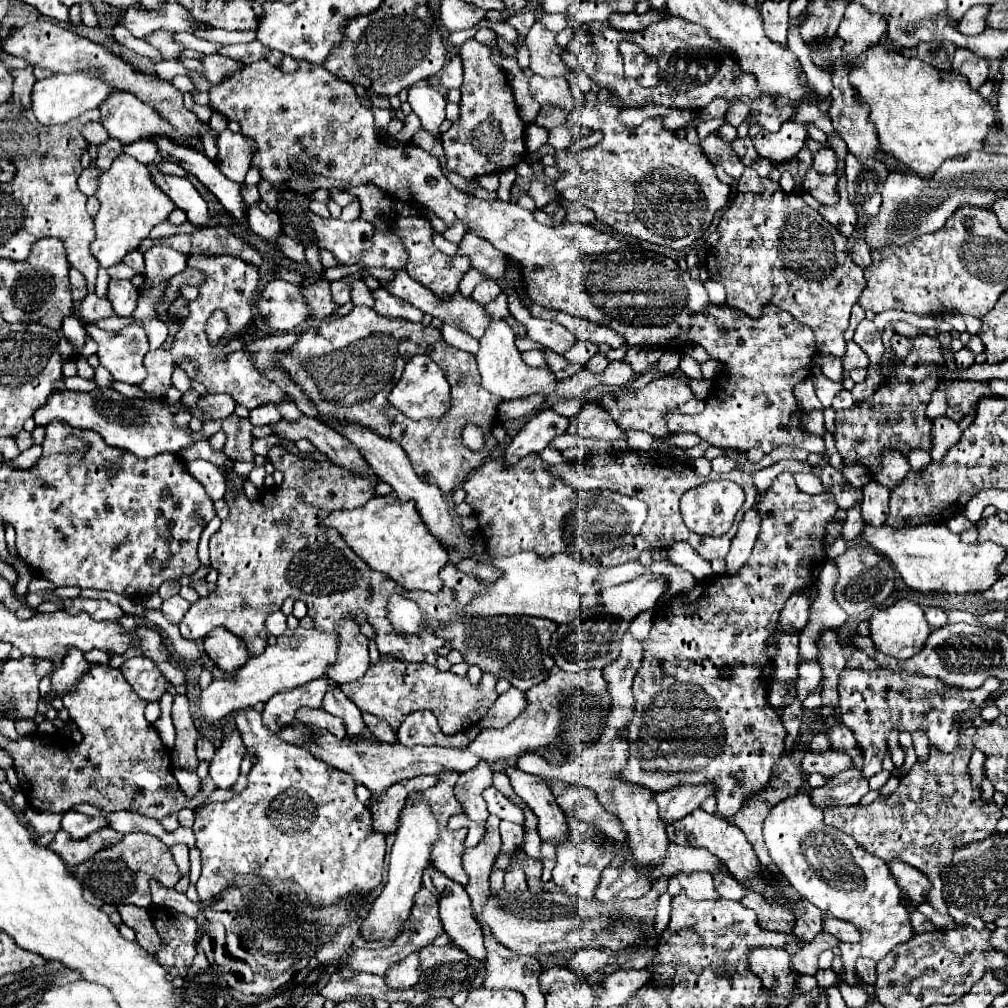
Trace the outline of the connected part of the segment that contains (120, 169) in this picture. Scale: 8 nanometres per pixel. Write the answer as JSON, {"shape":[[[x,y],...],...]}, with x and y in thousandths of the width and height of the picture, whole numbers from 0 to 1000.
{"shape":[[[119,153],[111,161],[111,167],[105,173],[101,173],[97,181],[99,183],[97,183],[95,196],[99,200],[99,210],[93,218],[95,238],[91,240],[89,248],[101,266],[109,266],[109,264],[121,260],[121,256],[129,248],[133,248],[141,236],[147,236],[149,228],[155,222],[163,220],[175,204],[151,181],[147,167],[127,153]]]}

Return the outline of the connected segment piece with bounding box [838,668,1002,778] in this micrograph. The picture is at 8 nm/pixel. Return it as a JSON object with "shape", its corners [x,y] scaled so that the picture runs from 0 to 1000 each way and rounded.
{"shape":[[[837,663],[833,669],[833,677],[831,677],[833,716],[845,724],[851,740],[855,742],[855,746],[857,746],[857,768],[863,772],[875,764],[875,752],[879,746],[879,730],[883,728],[885,722],[889,722],[893,726],[895,724],[901,724],[901,726],[919,724],[923,738],[929,738],[937,746],[944,746],[950,740],[950,728],[952,728],[952,720],[946,718],[946,710],[952,708],[954,712],[962,712],[966,708],[966,704],[972,704],[978,698],[978,694],[982,690],[986,692],[986,688],[992,688],[992,685],[994,685],[994,677],[990,673],[980,673],[976,677],[976,681],[970,685],[950,685],[950,683],[938,681],[931,673],[921,673],[921,671],[913,671],[913,669],[895,672],[891,667],[877,663],[867,665],[867,667]]]}

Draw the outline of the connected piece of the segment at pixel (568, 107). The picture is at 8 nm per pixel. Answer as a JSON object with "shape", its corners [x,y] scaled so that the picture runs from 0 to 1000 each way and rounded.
{"shape":[[[528,75],[526,81],[526,93],[530,95],[532,101],[536,103],[552,103],[560,105],[560,111],[565,113],[569,109],[569,97],[565,93],[565,85],[560,77],[538,77],[538,75]]]}

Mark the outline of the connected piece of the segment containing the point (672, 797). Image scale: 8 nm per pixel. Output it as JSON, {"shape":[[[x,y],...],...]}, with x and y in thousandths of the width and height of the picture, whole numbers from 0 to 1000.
{"shape":[[[675,778],[661,786],[653,786],[651,796],[655,800],[655,812],[659,815],[671,815],[671,812],[679,812],[683,804],[690,804],[690,800],[708,788],[708,778]]]}

